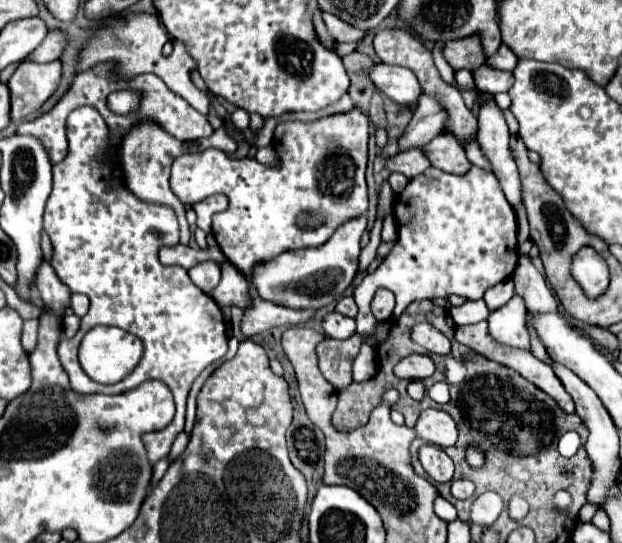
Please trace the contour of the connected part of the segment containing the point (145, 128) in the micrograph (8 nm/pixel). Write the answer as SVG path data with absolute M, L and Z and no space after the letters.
M141 123L137 125L127 139L123 141L121 147L121 157L119 157L119 165L121 171L125 171L125 185L131 185L131 191L135 193L135 197L147 201L147 203L159 203L159 205L167 205L175 211L177 219L179 219L179 231L181 231L181 243L189 243L191 239L191 231L185 219L185 207L181 205L181 201L173 195L173 191L169 189L169 171L173 161L183 155L183 153L199 153L203 149L216 148L225 153L235 153L237 151L237 143L225 133L225 129L221 127L219 131L215 131L209 139L201 139L201 141L191 141L191 143L183 143L173 139L171 135L167 135L159 125L155 123Z

